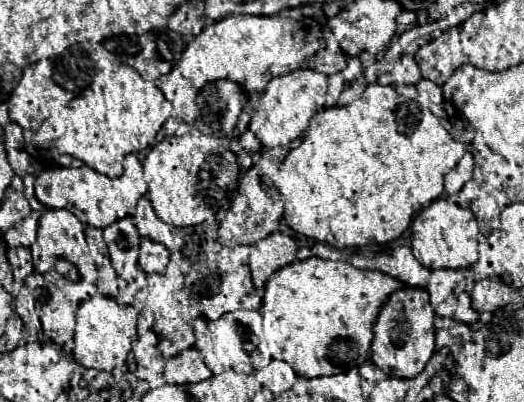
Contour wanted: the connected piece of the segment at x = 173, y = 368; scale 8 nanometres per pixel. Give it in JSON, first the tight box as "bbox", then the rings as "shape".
{"bbox":[164,347,212,385],"shape":[[[196,347],[186,349],[184,353],[178,353],[176,357],[170,357],[164,367],[164,379],[170,385],[196,383],[196,381],[208,379],[210,375],[212,375],[212,371],[206,367],[206,363]]]}

